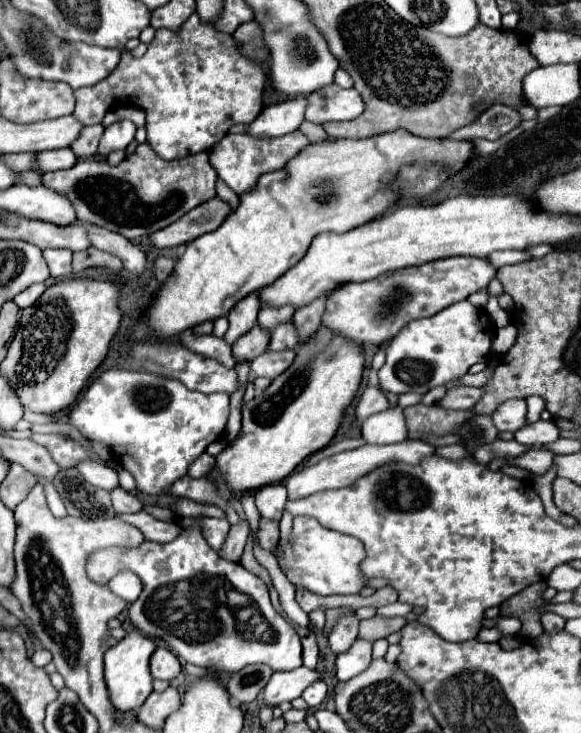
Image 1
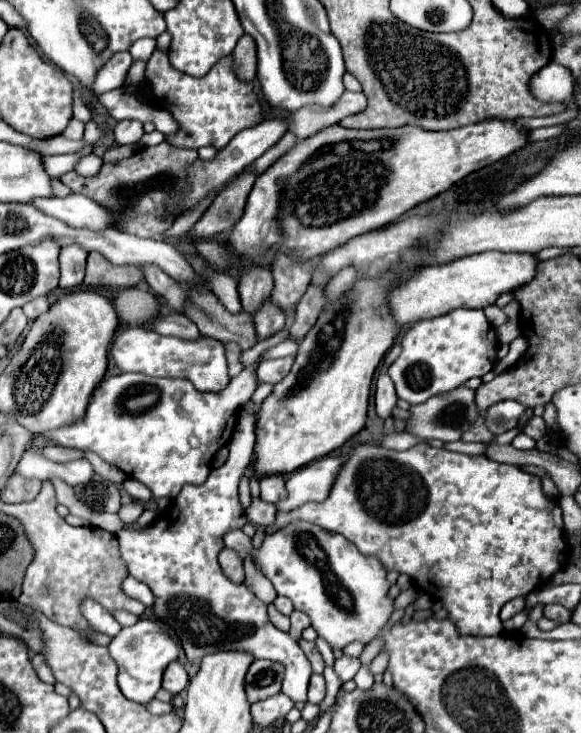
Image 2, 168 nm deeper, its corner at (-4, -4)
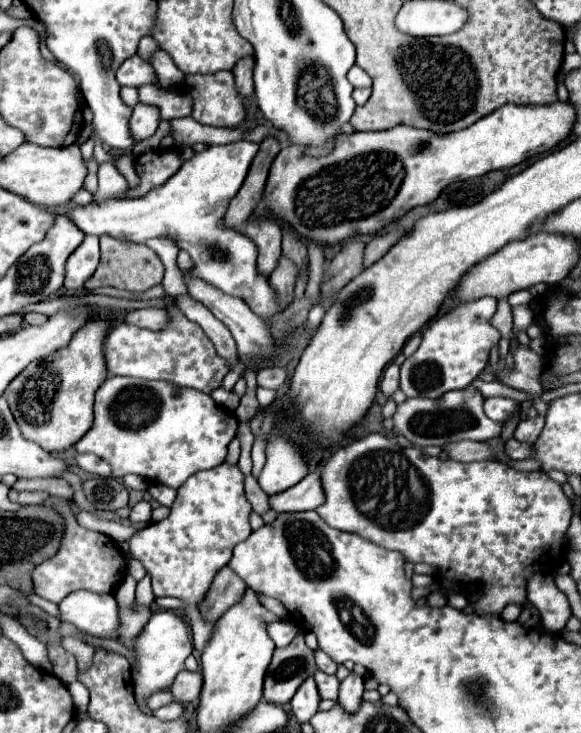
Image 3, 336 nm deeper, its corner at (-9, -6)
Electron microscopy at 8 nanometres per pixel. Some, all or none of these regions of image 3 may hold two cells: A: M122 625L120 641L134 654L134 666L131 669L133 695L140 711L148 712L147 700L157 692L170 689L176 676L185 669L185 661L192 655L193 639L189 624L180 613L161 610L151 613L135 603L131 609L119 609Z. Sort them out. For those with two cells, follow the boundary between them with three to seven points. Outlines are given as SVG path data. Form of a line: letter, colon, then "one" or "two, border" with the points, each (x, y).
A: two, border (151, 613), (145, 624), (133, 638), (130, 649)

